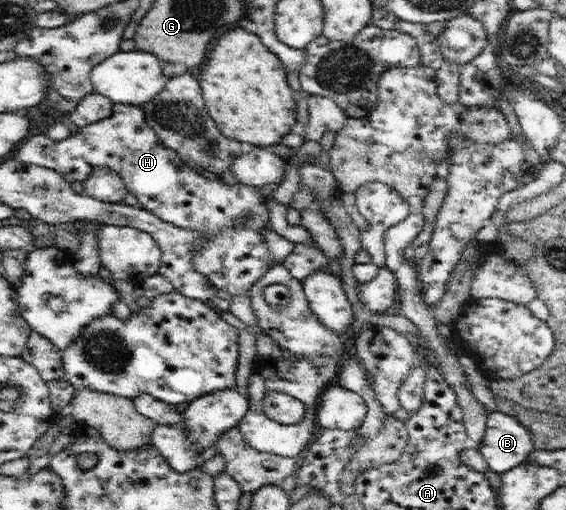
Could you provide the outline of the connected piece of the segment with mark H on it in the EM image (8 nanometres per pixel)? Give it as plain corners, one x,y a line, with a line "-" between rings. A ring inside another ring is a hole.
114,103
109,117
79,128
75,135
55,141
45,134
28,136
17,150
17,159
26,164
35,164
60,173
69,183
83,183
93,169
107,166
117,172
129,192
134,193
139,207
150,211
161,221
173,227
200,231
208,237
206,245
194,251
194,268
205,274
217,289
223,289
231,295
249,295
251,287
259,281
274,262
274,255
265,244
264,229
271,226
271,215
268,203
270,196
259,192
255,186
242,183
226,184
210,180
191,169
175,150
169,149
147,122
147,114
137,105

